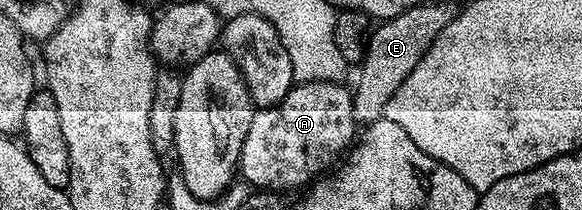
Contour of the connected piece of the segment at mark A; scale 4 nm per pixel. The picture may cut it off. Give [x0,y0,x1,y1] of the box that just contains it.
[240,81,358,192]

